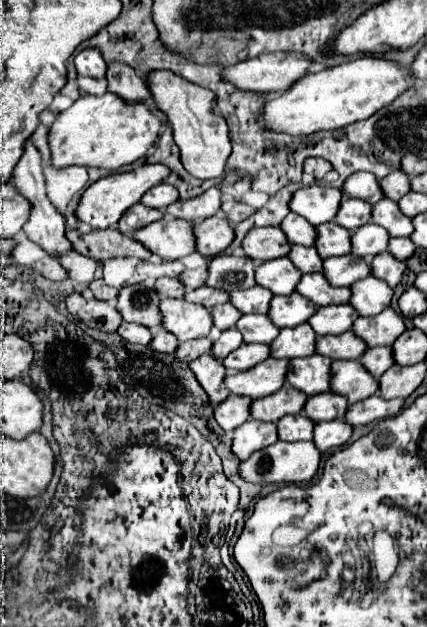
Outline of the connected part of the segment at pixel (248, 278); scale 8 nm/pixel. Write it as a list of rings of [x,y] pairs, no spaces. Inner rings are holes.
[[[216,256],[208,266],[208,286],[232,292],[238,288],[252,288],[256,286],[254,276],[256,264],[252,258],[236,258],[236,256]]]

